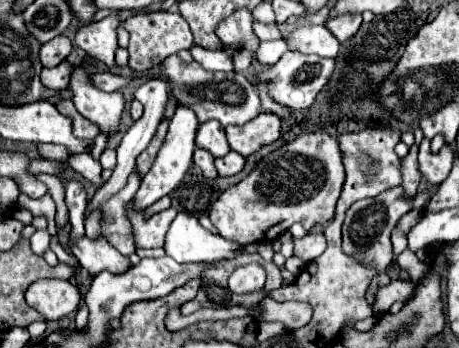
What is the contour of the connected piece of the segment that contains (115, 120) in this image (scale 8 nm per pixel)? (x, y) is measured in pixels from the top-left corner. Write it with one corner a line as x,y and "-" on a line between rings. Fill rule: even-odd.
72,65
68,89
72,93
72,103
76,105
78,113
96,123
100,131
114,133
118,129
120,115
126,105
124,93
120,89
112,93
100,91
92,83
92,75
84,69
84,65

